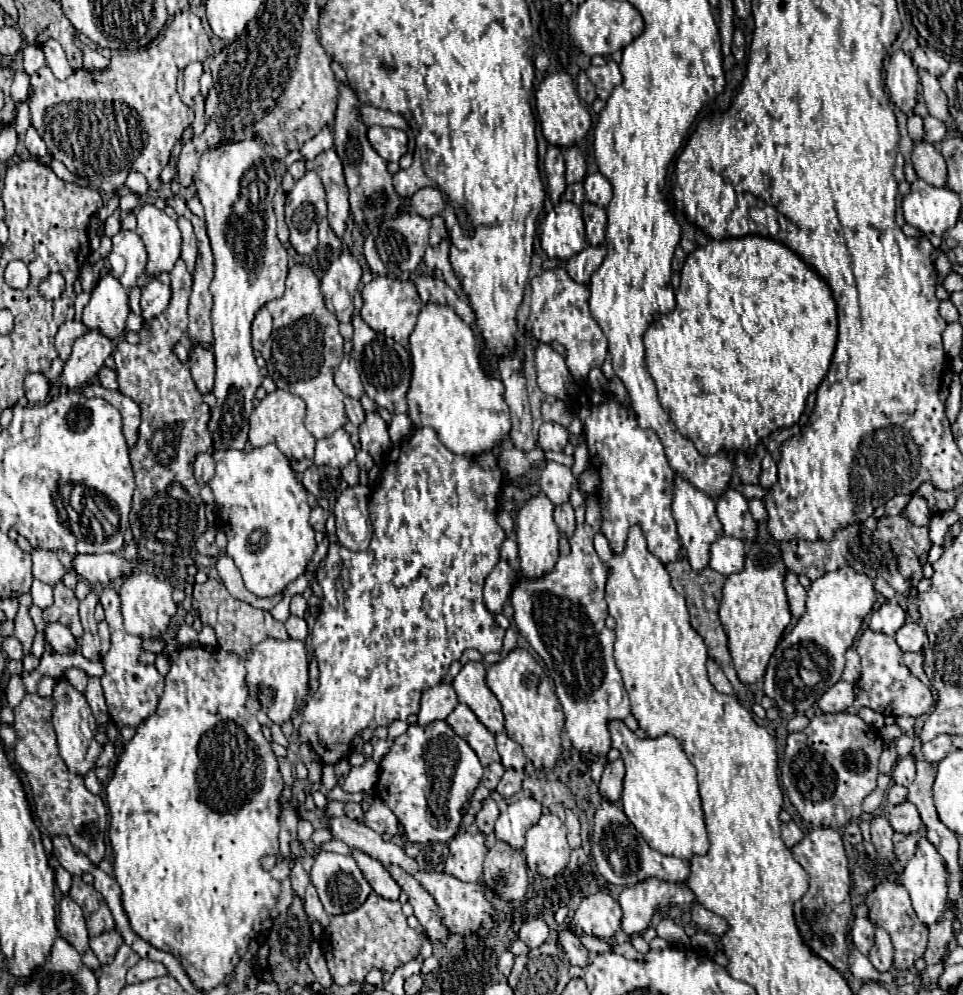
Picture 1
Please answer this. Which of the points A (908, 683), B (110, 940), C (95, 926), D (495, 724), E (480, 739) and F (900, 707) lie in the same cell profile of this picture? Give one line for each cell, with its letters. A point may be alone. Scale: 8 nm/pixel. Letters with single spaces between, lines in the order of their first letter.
A F
B
C
D
E

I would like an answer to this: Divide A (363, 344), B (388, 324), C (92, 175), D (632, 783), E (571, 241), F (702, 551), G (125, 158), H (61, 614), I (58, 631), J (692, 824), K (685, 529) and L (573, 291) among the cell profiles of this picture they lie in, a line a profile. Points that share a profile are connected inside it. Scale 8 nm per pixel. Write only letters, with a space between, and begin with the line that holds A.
A
B
C G
D J
E
F K
H
I
L

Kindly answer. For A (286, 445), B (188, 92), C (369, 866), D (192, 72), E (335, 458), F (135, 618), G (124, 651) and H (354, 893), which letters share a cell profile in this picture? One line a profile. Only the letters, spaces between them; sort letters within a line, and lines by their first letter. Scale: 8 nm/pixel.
A
B D
C
E
F
G
H

